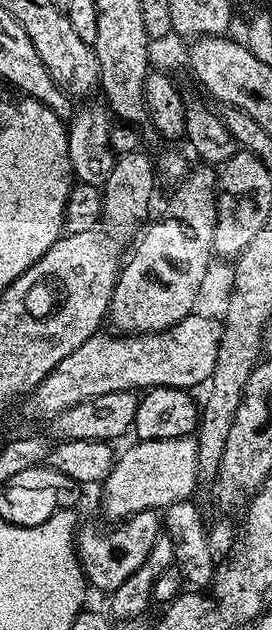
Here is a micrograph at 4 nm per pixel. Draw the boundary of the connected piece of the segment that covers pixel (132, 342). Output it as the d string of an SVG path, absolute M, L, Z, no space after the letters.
M193 314L161 332L113 334L108 330L101 331L86 338L74 354L62 358L51 374L32 389L28 408L40 419L51 422L70 406L78 406L102 394L150 388L196 390L199 384L204 386L211 381L223 329L224 325L217 317L215 320L212 316Z

